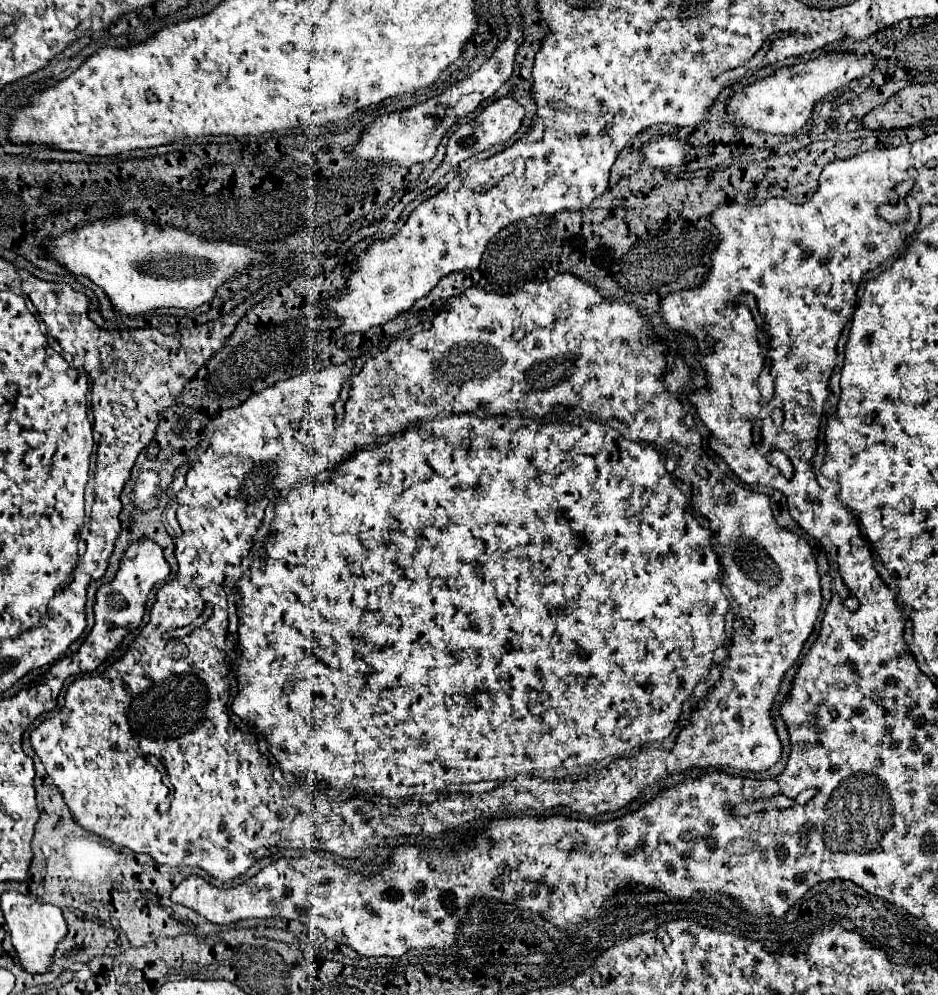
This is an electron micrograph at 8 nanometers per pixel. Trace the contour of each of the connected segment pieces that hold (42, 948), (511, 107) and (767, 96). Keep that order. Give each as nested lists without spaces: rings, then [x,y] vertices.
[[[4,892],[2,894],[2,912],[4,912],[6,924],[10,928],[12,944],[14,944],[16,956],[20,960],[20,966],[30,974],[50,972],[56,946],[68,932],[66,920],[60,912],[60,908],[56,908],[52,904],[40,904],[34,898],[18,894],[18,892]]]
[[[504,96],[504,98],[494,100],[490,106],[486,106],[486,108],[480,112],[480,116],[478,116],[476,120],[472,120],[472,122],[460,126],[460,128],[450,136],[448,148],[446,148],[446,158],[444,158],[442,166],[436,170],[436,176],[432,178],[432,182],[436,184],[446,172],[450,172],[452,168],[456,168],[462,160],[474,156],[474,154],[478,154],[478,152],[482,152],[482,150],[494,146],[494,144],[502,144],[502,142],[510,140],[510,136],[512,136],[514,132],[518,132],[522,120],[524,120],[524,108],[522,108],[520,102],[516,102],[516,100],[510,98],[510,96]]]
[[[826,54],[826,56],[820,56],[818,60],[808,60],[790,68],[780,68],[772,76],[764,80],[756,80],[754,84],[746,86],[742,92],[734,94],[726,112],[730,116],[730,122],[736,124],[738,128],[748,126],[756,132],[788,136],[806,124],[812,112],[812,106],[820,98],[824,98],[824,94],[830,94],[846,86],[848,82],[866,76],[874,68],[874,64],[876,60],[872,56]]]

